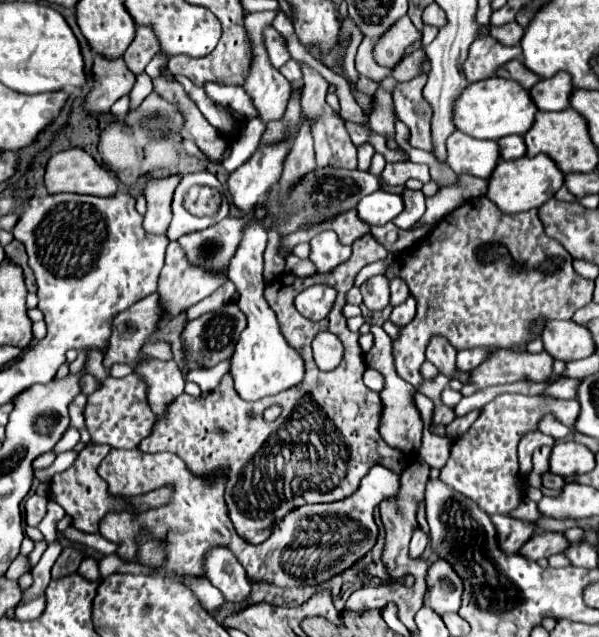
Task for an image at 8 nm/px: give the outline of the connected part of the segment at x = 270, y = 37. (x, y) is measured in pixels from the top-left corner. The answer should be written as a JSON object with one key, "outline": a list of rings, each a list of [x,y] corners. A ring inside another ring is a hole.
{"outline":[[[264,28],[264,40],[266,40],[266,50],[268,50],[268,56],[270,56],[270,64],[280,70],[282,64],[288,62],[290,54],[286,50],[286,40],[272,28]]]}

